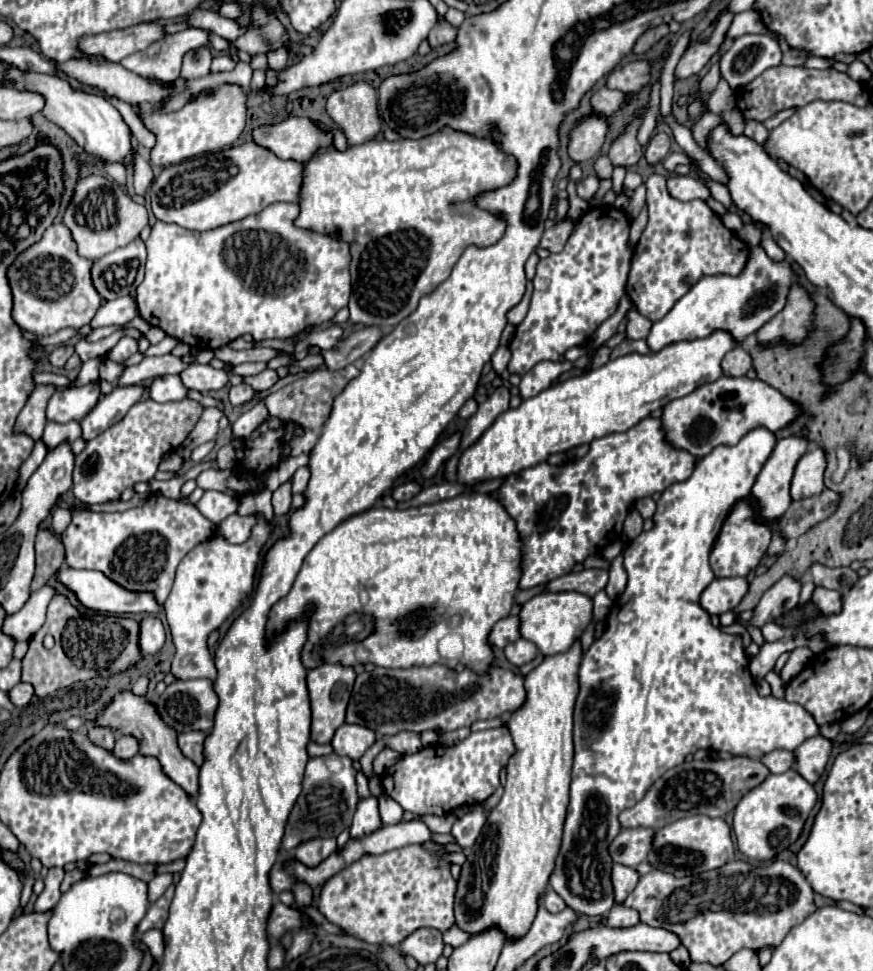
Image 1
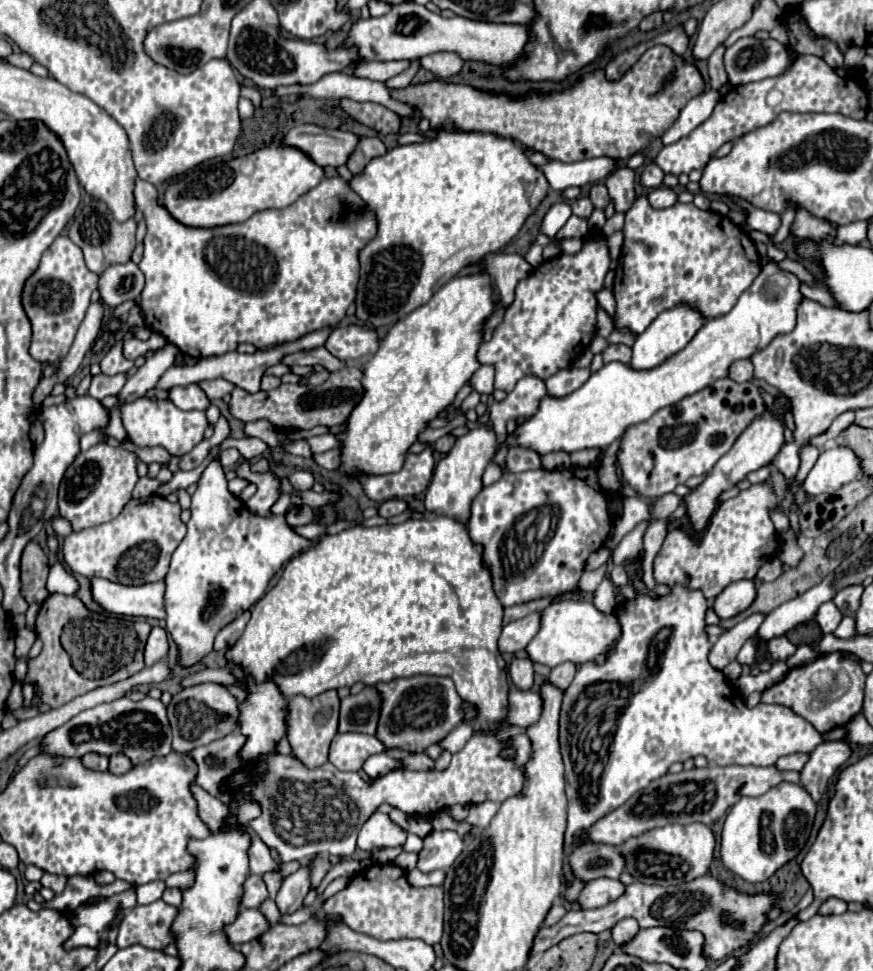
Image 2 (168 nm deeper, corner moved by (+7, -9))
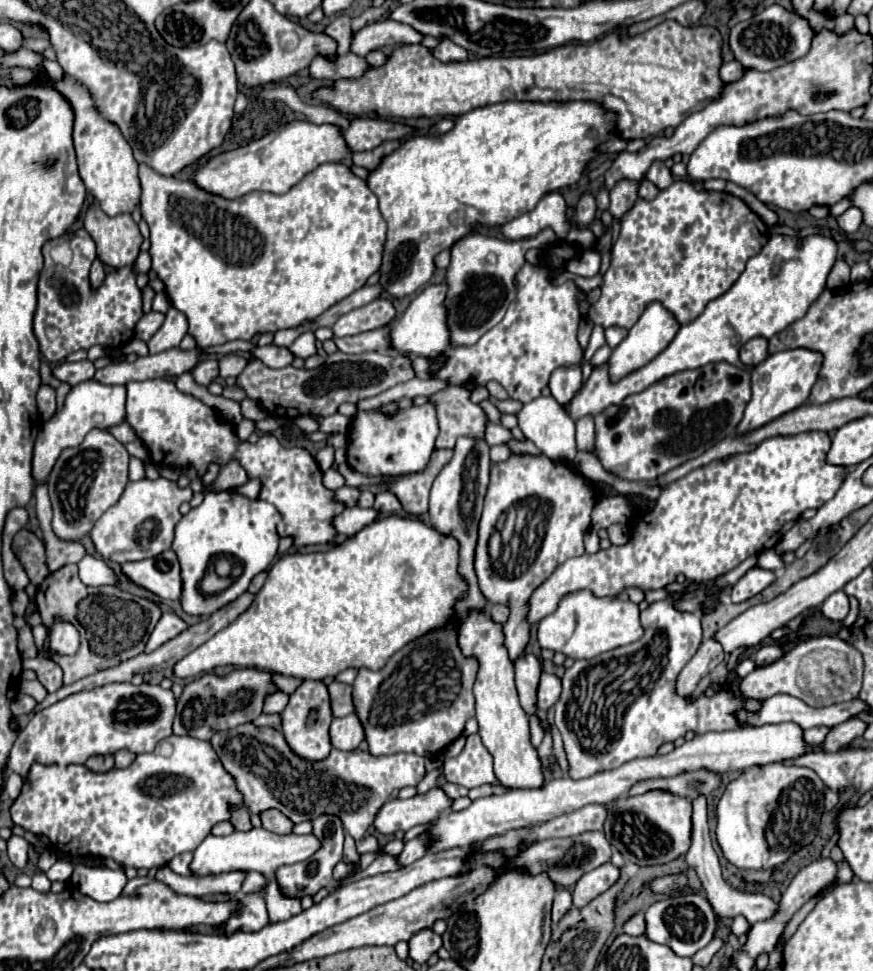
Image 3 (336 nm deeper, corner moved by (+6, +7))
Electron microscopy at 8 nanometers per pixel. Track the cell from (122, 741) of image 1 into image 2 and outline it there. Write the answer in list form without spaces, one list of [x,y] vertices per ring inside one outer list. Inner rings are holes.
[[[114,754],[114,756],[110,756],[110,772],[112,774],[124,774],[124,772],[128,772],[132,768],[132,762],[124,756],[124,754]]]

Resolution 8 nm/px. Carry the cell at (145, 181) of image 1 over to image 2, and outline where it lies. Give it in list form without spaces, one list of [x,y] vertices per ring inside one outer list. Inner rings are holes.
[[[340,176],[324,178],[284,210],[260,210],[246,222],[222,228],[186,228],[186,224],[178,224],[158,202],[158,190],[140,178],[136,178],[134,196],[148,228],[144,258],[138,264],[146,276],[140,302],[146,326],[194,358],[220,356],[240,344],[254,344],[264,350],[324,326],[336,326],[346,316],[358,290],[358,252],[378,230],[374,212],[366,212],[366,204]]]

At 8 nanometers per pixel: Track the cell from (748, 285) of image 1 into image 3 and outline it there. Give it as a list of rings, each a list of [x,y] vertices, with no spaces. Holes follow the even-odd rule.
[[[651,302],[645,308],[643,316],[637,320],[637,324],[629,330],[627,338],[617,346],[617,350],[611,352],[611,358],[607,362],[611,380],[619,380],[625,374],[629,374],[629,372],[645,366],[647,362],[651,362],[659,352],[663,352],[669,346],[669,342],[675,338],[679,328],[681,328],[681,324],[677,322],[677,318],[661,302]]]

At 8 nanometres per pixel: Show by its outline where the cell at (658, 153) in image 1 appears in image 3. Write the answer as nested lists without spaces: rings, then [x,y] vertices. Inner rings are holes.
[[[655,160],[647,172],[647,180],[651,180],[659,190],[665,190],[667,186],[671,186],[673,176],[671,170],[663,164],[663,160]]]

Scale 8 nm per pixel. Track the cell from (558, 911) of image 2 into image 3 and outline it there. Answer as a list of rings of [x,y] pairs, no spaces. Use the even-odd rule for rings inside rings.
[[[559,888],[553,900],[553,924],[559,922],[559,918],[569,910],[571,906],[571,894],[565,888]]]

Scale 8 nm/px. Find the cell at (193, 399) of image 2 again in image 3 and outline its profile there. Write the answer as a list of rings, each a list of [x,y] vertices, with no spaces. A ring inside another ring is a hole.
[[[209,358],[209,360],[203,360],[201,364],[197,364],[197,366],[193,368],[193,380],[195,380],[197,384],[201,384],[201,386],[209,386],[209,384],[217,378],[217,372],[219,372],[217,360]]]

